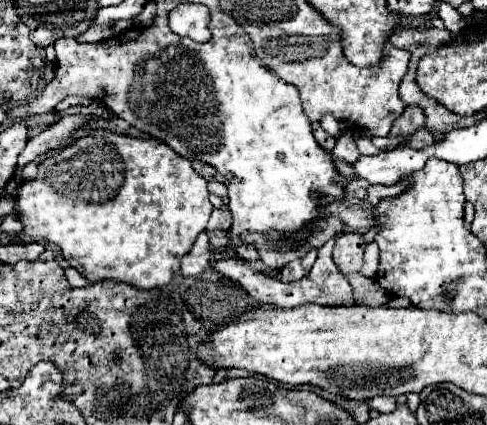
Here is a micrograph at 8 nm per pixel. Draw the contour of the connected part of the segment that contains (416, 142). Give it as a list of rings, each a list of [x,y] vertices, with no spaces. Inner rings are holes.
[[[422,128],[422,130],[416,130],[416,132],[410,136],[408,146],[410,146],[410,148],[424,148],[424,146],[428,146],[428,144],[432,144],[432,142],[434,142],[432,134],[430,134],[426,128]]]

